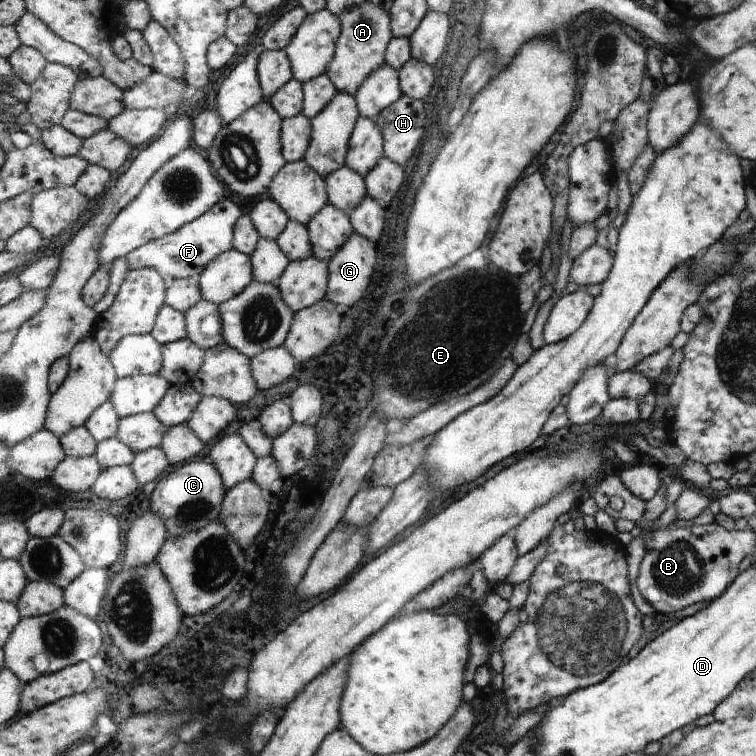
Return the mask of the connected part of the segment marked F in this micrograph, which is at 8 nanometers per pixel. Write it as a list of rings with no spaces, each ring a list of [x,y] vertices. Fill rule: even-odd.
[[[225,198],[218,201],[212,209],[176,233],[133,250],[126,257],[130,268],[155,268],[164,278],[172,276],[174,279],[197,279],[219,255],[232,248],[232,230],[236,230],[234,224],[237,224],[236,220],[240,220],[242,215],[232,200]]]

